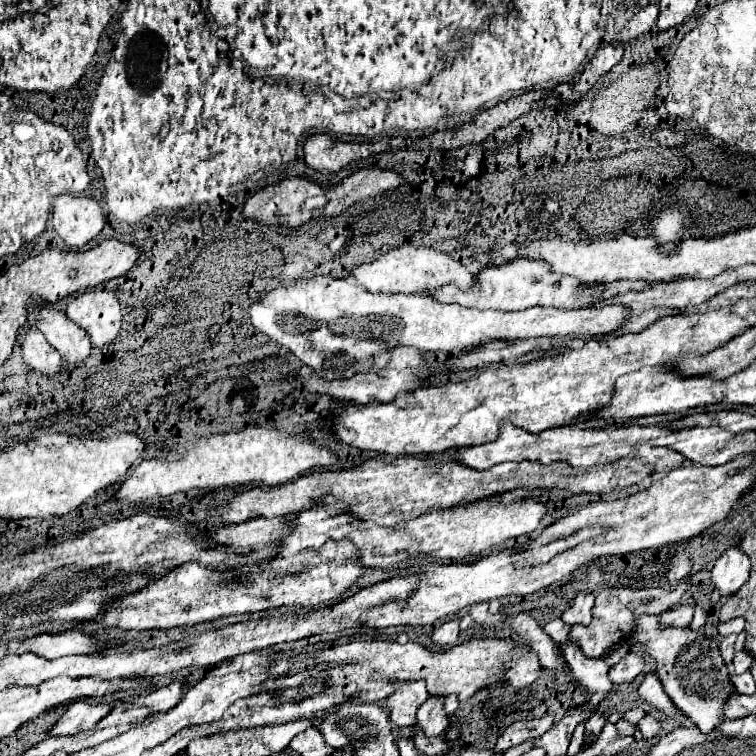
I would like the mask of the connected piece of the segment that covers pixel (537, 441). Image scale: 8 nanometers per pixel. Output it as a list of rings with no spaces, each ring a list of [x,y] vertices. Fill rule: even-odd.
[[[503,423],[499,437],[491,443],[485,445],[475,445],[469,451],[455,455],[455,459],[463,461],[465,465],[473,469],[487,469],[495,463],[505,463],[505,461],[541,461],[543,465],[549,465],[553,461],[567,461],[573,467],[593,467],[601,465],[607,461],[615,461],[621,457],[627,457],[633,451],[633,445],[643,439],[657,439],[667,433],[673,433],[673,429],[667,427],[639,427],[639,425],[625,425],[625,427],[611,427],[611,429],[579,429],[577,425],[567,425],[567,427],[553,427],[549,431],[543,431],[539,435],[527,433],[521,427],[513,427],[511,423]]]

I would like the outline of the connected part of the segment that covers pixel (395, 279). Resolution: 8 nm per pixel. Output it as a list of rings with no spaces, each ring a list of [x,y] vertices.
[[[403,245],[401,249],[393,249],[389,253],[385,253],[381,259],[373,261],[373,263],[365,263],[353,269],[355,277],[359,279],[359,283],[373,293],[433,293],[449,283],[455,283],[459,289],[471,289],[475,287],[477,279],[475,275],[461,265],[459,261],[455,261],[453,257],[439,253],[435,249],[415,249],[409,245]]]

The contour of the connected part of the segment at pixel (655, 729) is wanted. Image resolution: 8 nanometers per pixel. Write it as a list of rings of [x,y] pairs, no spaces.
[[[645,715],[639,723],[637,723],[637,727],[639,727],[639,731],[641,731],[641,735],[645,737],[645,739],[651,739],[651,737],[655,737],[659,731],[661,731],[661,725],[659,725],[659,721],[655,719],[655,715]]]

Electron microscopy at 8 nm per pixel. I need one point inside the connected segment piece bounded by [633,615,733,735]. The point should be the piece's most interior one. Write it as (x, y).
(692, 672)

